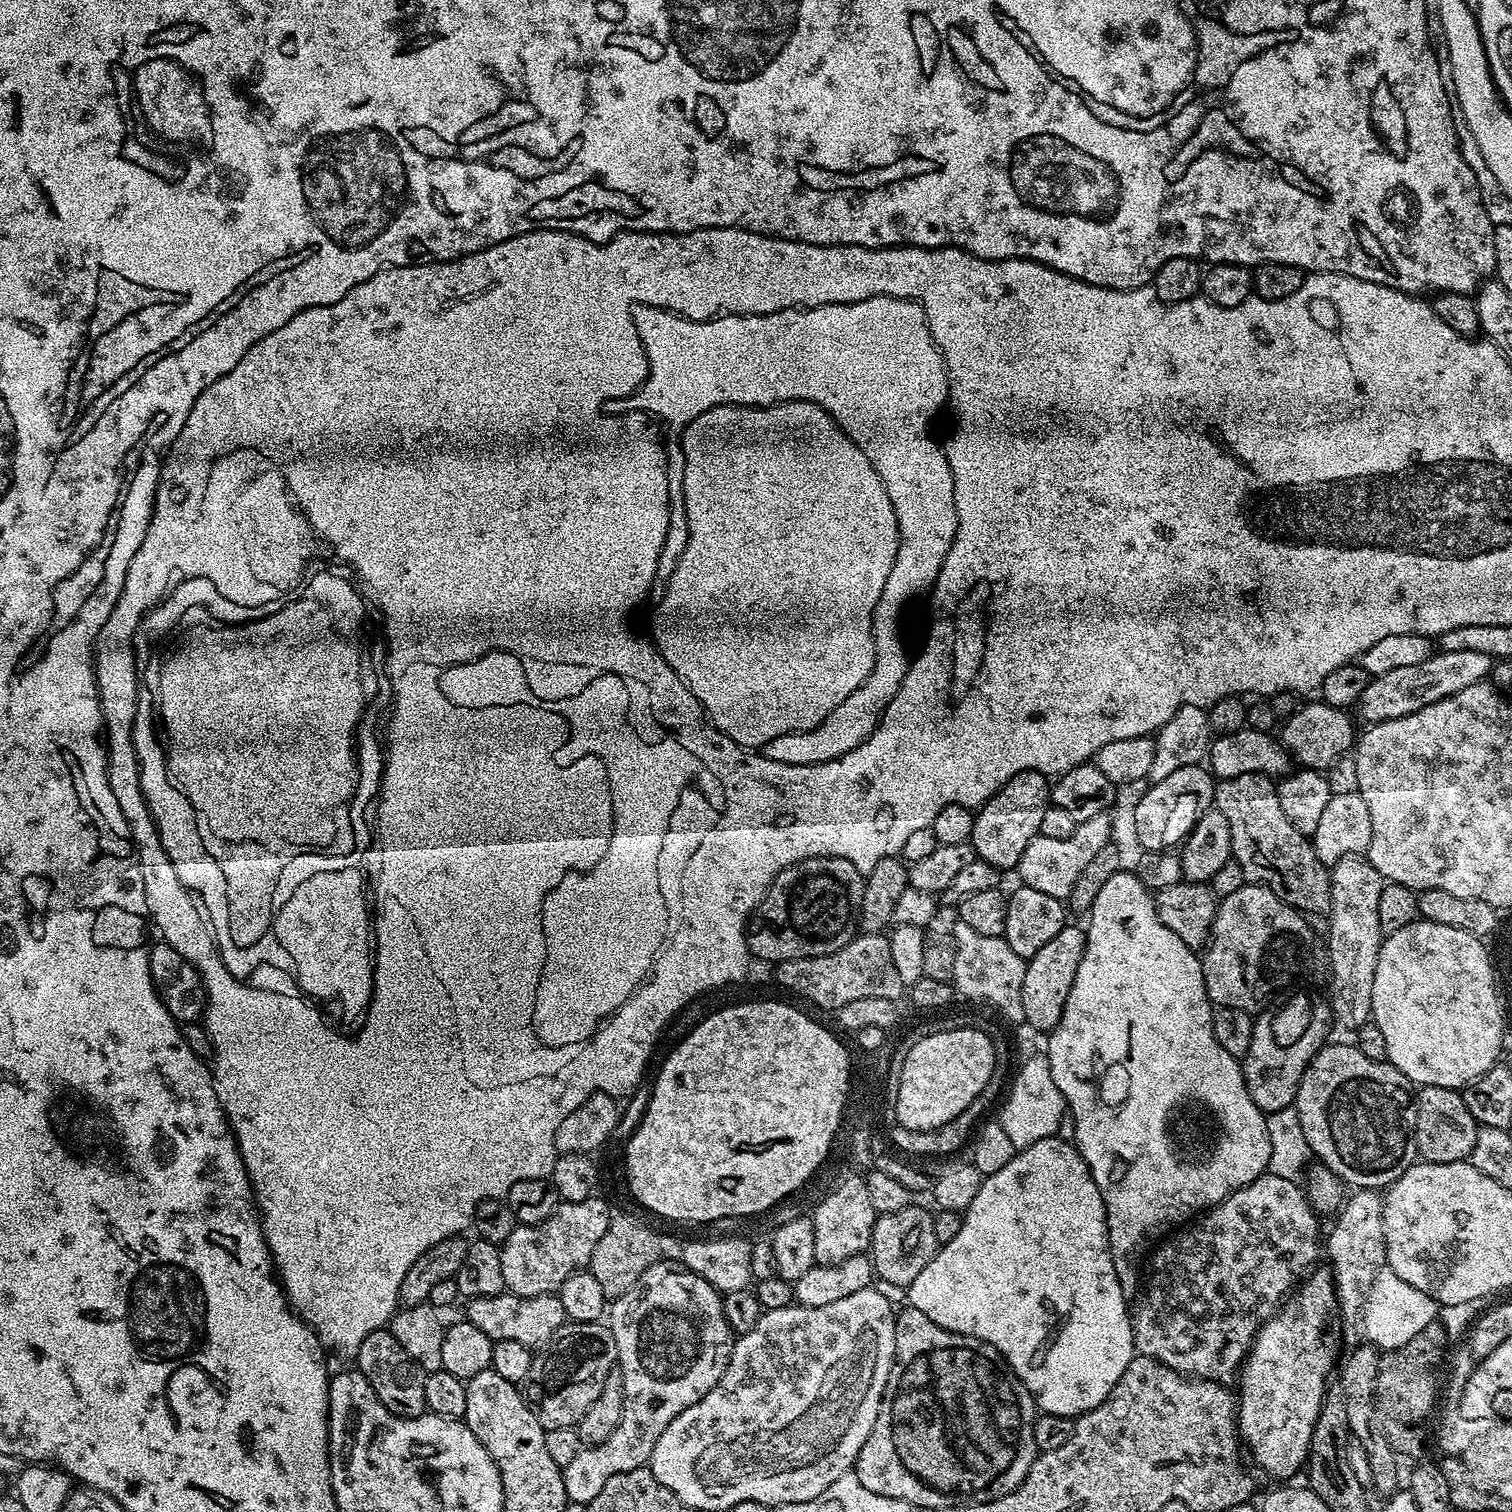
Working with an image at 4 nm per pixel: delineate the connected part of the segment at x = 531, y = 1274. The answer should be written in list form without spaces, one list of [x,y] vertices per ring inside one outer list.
[[[593,1194],[584,1201],[563,1201],[544,1221],[536,1225],[517,1223],[516,1229],[506,1238],[504,1244],[499,1245],[502,1258],[502,1278],[504,1287],[513,1296],[551,1296],[559,1293],[562,1282],[570,1278],[570,1274],[585,1271],[591,1265],[594,1246],[598,1246],[602,1234],[606,1234],[606,1226],[610,1226],[614,1212],[608,1209],[604,1200]]]

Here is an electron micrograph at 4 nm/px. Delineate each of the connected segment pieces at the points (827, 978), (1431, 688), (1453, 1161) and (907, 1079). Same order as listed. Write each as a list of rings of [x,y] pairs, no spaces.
[[[878,932],[857,934],[849,944],[842,946],[842,950],[834,954],[781,960],[775,968],[776,980],[786,991],[797,992],[802,999],[809,1000],[820,1008],[837,1010],[860,998],[886,998],[896,1002],[906,992],[906,985],[890,955],[888,936]]]
[[[1474,650],[1437,651],[1430,658],[1426,658],[1426,662],[1402,666],[1399,670],[1390,670],[1390,674],[1371,677],[1366,690],[1362,690],[1358,705],[1361,716],[1359,719],[1368,720],[1364,722],[1374,725],[1414,714],[1422,710],[1422,706],[1430,706],[1442,698],[1458,694],[1458,690],[1466,690],[1466,686],[1485,683],[1492,675],[1493,663],[1490,654],[1481,654]]]
[[[1423,1086],[1415,1093],[1416,1102],[1416,1155],[1425,1165],[1428,1166],[1456,1166],[1461,1162],[1467,1161],[1471,1157],[1474,1150],[1474,1142],[1478,1142],[1478,1134],[1481,1130],[1481,1125],[1477,1124],[1474,1114],[1470,1114],[1470,1110],[1466,1110],[1466,1102],[1463,1095],[1457,1089],[1443,1088],[1442,1086]]]
[[[965,1026],[922,1038],[898,1068],[895,1123],[906,1130],[938,1130],[938,1126],[946,1126],[982,1094],[995,1065],[994,1046],[978,1028]]]

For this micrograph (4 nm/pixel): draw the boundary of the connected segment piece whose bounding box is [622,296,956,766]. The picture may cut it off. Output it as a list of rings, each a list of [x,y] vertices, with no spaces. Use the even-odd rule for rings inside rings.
[[[875,296],[857,304],[827,304],[817,308],[787,308],[781,312],[766,314],[765,316],[718,316],[715,320],[701,321],[688,320],[685,316],[677,316],[674,312],[666,312],[659,308],[645,307],[635,313],[634,319],[638,330],[638,338],[642,342],[644,355],[648,359],[648,376],[644,383],[633,391],[632,395],[624,397],[623,407],[628,407],[625,409],[635,410],[637,413],[659,418],[661,421],[664,419],[666,423],[673,424],[676,430],[680,430],[683,429],[685,424],[689,424],[691,420],[698,418],[698,414],[702,414],[719,404],[741,404],[744,408],[766,408],[769,404],[781,404],[787,400],[814,402],[818,406],[822,406],[822,410],[830,413],[836,427],[841,428],[860,447],[862,454],[866,454],[866,458],[870,458],[870,466],[874,466],[878,478],[882,478],[882,486],[886,486],[886,494],[890,494],[890,502],[894,506],[894,514],[898,518],[900,541],[898,542],[896,561],[894,566],[890,566],[890,578],[886,578],[886,586],[882,590],[880,601],[876,603],[876,609],[872,615],[872,633],[874,634],[874,646],[876,647],[874,670],[870,670],[866,682],[862,682],[862,686],[858,686],[858,690],[854,690],[854,694],[850,694],[850,698],[846,698],[846,702],[842,702],[842,706],[836,707],[814,730],[791,732],[782,738],[773,738],[771,742],[766,742],[762,749],[762,754],[766,758],[770,758],[774,762],[786,762],[790,766],[814,766],[822,762],[830,762],[834,758],[842,758],[846,754],[850,754],[850,750],[862,746],[862,742],[866,742],[866,738],[870,738],[870,734],[874,734],[874,730],[880,725],[880,719],[886,710],[886,706],[890,706],[890,698],[894,698],[894,694],[898,694],[898,686],[902,686],[902,678],[906,678],[906,670],[910,663],[908,644],[900,637],[900,615],[903,614],[904,607],[915,596],[920,596],[923,592],[925,595],[935,584],[938,574],[942,570],[942,562],[946,562],[946,554],[950,554],[950,546],[954,542],[954,534],[956,533],[954,478],[944,448],[941,445],[936,445],[936,440],[932,437],[931,432],[932,419],[935,418],[936,411],[943,404],[945,407],[946,401],[949,399],[948,370],[944,353],[932,341],[924,307],[917,304],[915,300],[898,300],[890,296]]]

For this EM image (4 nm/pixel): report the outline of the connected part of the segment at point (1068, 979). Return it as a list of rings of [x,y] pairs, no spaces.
[[[1068,922],[1062,930],[1058,930],[1058,934],[1054,934],[1054,938],[1050,938],[1050,942],[1046,942],[1046,946],[1042,946],[1042,950],[1038,950],[1038,954],[1027,961],[1026,978],[1022,982],[1022,1010],[1027,1027],[1037,1028],[1043,1034],[1051,1033],[1052,1029],[1058,1027],[1087,941],[1087,931],[1083,927],[1075,928],[1072,922]]]

